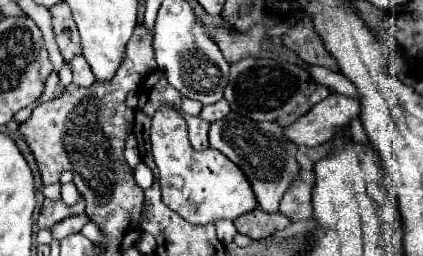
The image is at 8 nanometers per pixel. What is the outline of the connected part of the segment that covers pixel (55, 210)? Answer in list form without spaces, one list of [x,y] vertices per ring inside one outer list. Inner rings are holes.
[[[79,196],[79,200],[73,206],[65,206],[63,200],[49,200],[45,198],[39,218],[37,218],[37,226],[39,228],[51,228],[53,224],[57,224],[59,220],[63,220],[65,216],[71,214],[81,214],[85,210],[85,198]]]

